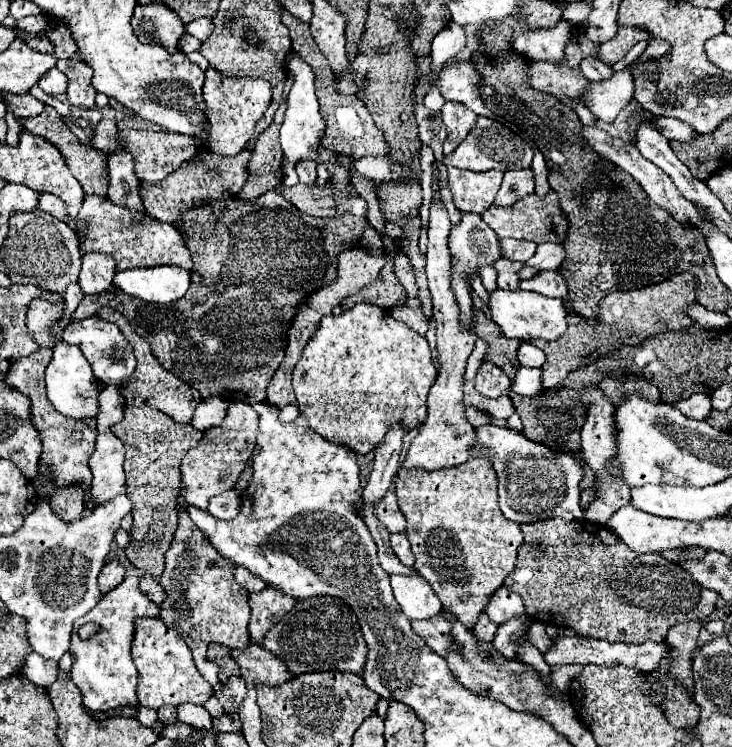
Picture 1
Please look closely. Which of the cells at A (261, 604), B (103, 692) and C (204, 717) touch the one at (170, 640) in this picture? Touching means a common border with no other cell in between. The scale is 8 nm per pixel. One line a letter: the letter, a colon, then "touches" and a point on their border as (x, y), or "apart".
A: apart
B: touches (132, 656)
C: touches (190, 703)

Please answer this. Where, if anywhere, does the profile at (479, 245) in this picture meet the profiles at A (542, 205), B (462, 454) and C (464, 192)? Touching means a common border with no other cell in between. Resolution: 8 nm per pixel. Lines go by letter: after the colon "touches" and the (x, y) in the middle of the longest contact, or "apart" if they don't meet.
A: touches (490, 226)
B: touches (450, 284)
C: touches (472, 211)

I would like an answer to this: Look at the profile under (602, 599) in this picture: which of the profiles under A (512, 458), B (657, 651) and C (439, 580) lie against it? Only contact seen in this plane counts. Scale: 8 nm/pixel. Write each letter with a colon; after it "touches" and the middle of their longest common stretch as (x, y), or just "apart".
A: touches (551, 518)
B: touches (619, 642)
C: touches (516, 554)

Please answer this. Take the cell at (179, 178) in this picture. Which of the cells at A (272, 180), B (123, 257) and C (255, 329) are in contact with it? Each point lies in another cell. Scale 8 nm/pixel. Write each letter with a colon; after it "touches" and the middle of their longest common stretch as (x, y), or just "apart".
A: touches (247, 172)
B: touches (159, 220)
C: touches (205, 205)

